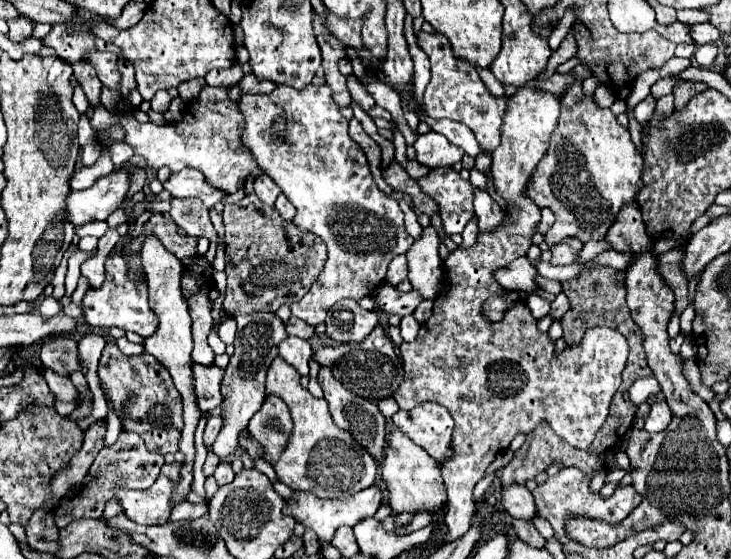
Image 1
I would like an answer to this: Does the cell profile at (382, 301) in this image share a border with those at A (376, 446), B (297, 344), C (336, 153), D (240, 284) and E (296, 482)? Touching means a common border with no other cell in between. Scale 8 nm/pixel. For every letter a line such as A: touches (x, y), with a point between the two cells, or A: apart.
A: apart
B: apart
C: touches (379, 286)
D: apart
E: apart

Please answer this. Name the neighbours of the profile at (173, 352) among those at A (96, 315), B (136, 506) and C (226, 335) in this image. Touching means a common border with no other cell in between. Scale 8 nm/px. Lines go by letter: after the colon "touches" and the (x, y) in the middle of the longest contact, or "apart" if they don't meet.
A: touches (151, 309)
B: touches (176, 485)
C: apart

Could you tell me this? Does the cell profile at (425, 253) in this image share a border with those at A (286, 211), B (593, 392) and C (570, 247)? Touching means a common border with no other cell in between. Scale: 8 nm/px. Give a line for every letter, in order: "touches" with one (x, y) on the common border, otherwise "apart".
A: apart
B: touches (442, 281)
C: apart

